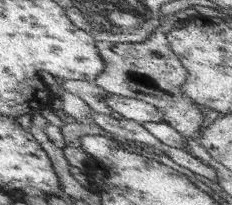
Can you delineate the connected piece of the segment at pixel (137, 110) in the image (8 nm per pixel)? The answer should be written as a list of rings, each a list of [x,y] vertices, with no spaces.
[[[114,93],[106,94],[103,98],[106,105],[112,111],[120,113],[123,118],[128,118],[138,123],[163,121],[163,113],[144,101],[122,97]]]

